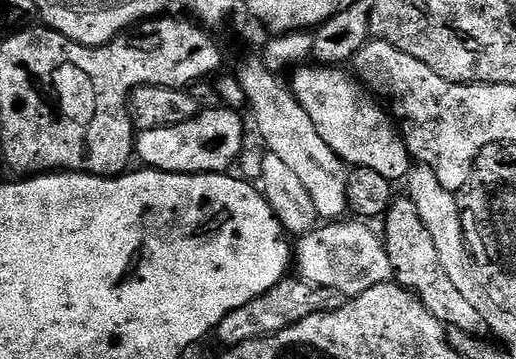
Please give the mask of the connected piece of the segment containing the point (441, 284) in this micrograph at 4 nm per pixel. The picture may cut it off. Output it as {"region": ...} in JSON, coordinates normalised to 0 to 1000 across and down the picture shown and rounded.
{"region":[[[791,549],[764,552],[754,591],[742,602],[744,621],[742,674],[767,786],[800,813],[864,914],[880,911],[915,933],[932,933],[942,919],[940,894],[921,861],[921,850],[913,850],[913,838],[905,838],[905,827],[897,827],[897,816],[882,805],[874,772],[866,772],[866,749],[859,749],[859,727],[851,727],[843,671],[835,671],[835,649],[828,649],[828,627],[820,604],[812,604],[812,582],[804,582]]]}

